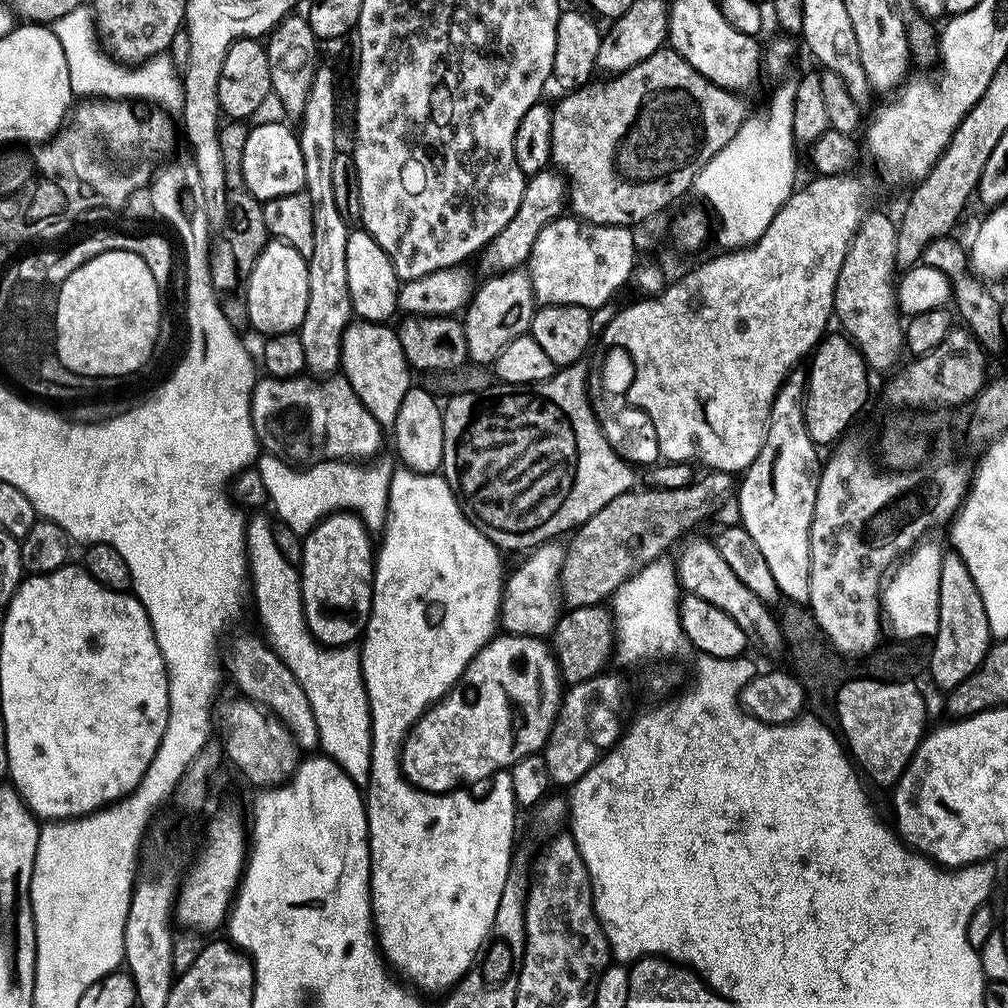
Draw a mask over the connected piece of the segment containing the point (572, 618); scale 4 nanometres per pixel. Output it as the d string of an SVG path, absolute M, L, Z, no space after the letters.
M591 604L581 608L568 608L557 620L550 633L550 647L560 665L560 678L565 685L586 682L601 675L614 656L616 629L612 613L604 604Z

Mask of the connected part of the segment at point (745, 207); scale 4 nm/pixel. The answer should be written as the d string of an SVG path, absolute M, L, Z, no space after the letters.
M788 78L780 84L772 92L772 97L768 100L768 109L761 116L749 115L743 122L742 126L738 126L738 134L734 134L734 138L730 138L730 142L726 142L726 146L722 146L722 150L718 150L718 154L714 154L714 158L710 158L706 162L699 174L696 176L694 192L697 192L703 203L710 209L711 215L720 219L720 229L715 229L714 240L721 245L724 250L735 250L738 248L746 248L749 244L758 242L758 238L762 238L762 234L766 234L766 226L770 226L770 222L774 222L774 214L778 214L778 210L792 197L794 189L797 187L796 181L796 151L798 145L794 138L794 90L798 90L798 79Z

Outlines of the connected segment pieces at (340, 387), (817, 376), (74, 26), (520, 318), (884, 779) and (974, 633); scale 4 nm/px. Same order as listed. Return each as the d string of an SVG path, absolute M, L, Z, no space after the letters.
M308 374L290 378L265 375L257 379L256 389L252 391L250 415L258 444L275 459L287 460L293 466L311 466L325 460L364 462L379 453L376 451L379 450L385 436L378 421L366 410L366 406L351 388L350 382L340 374L333 374L327 378L313 378Z
M825 335L816 345L810 356L812 365L806 368L804 421L810 438L818 446L835 445L845 435L843 432L851 426L852 419L863 410L864 403L868 400L870 369L864 362L864 355L847 335L832 335Z
M88 6L70 10L70 14L51 21L50 27L58 42L62 42L66 66L70 70L70 86L77 97L147 102L172 114L183 109L184 81L171 55L155 56L153 60L135 66L120 63L102 47L96 30L96 17Z
M524 268L500 272L487 277L485 284L475 289L467 308L462 312L462 323L466 330L468 359L474 364L495 365L498 354L514 342L514 338L529 335L532 319L538 307L532 283Z
M849 678L841 684L836 695L834 716L837 721L840 719L843 743L859 771L876 784L892 786L900 779L924 739L924 719L928 716L924 709L924 696L912 682L863 679Z
M948 550L943 553L942 578L938 578L938 630L931 641L930 659L926 668L932 671L932 680L941 690L958 686L982 662L990 647L990 633L986 622L986 610L982 606L982 594L978 594L978 586L974 586L974 578L970 578L970 570L966 570L966 562L962 562L960 553Z

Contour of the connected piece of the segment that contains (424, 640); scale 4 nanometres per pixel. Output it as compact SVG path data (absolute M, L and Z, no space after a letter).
M400 466L393 471L390 490L388 491L388 517L378 540L378 551L374 556L374 571L372 573L372 613L368 616L368 625L362 633L362 643L359 645L361 672L364 679L366 698L369 700L370 722L372 723L372 749L370 750L369 782L366 787L366 807L368 810L368 849L372 859L370 874L370 890L372 891L372 926L376 930L376 943L380 946L380 954L384 957L389 969L397 977L411 984L413 989L424 992L447 993L454 985L472 969L477 956L480 955L490 930L494 926L494 918L498 914L500 899L510 875L512 864L512 843L516 840L516 812L518 805L512 789L512 777L507 771L497 772L491 777L492 789L479 800L471 796L468 790L453 790L451 792L423 792L409 784L407 778L398 767L400 750L404 739L412 725L437 700L441 700L448 691L460 680L466 666L486 646L488 641L498 632L500 618L500 599L504 596L504 581L506 568L500 561L501 549L492 544L481 534L456 501L456 496L450 486L444 481L443 475L415 472Z

